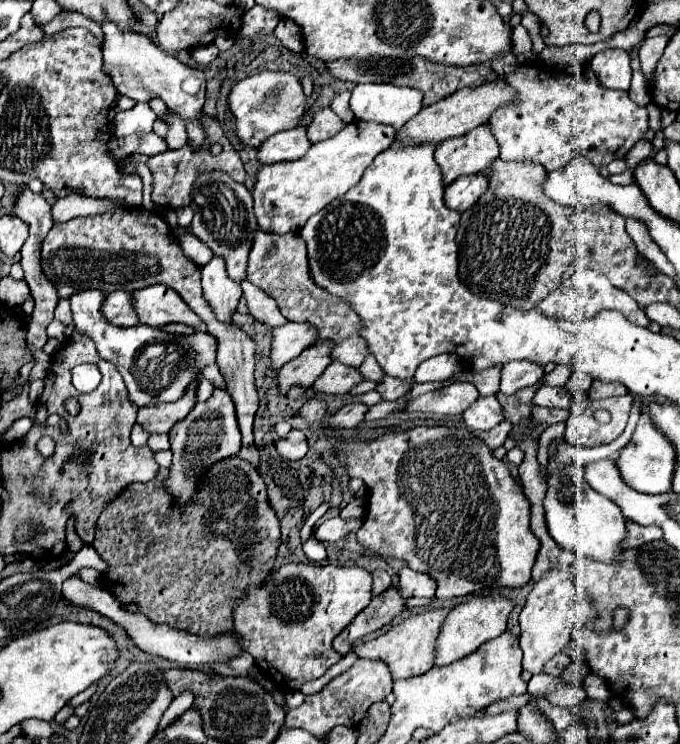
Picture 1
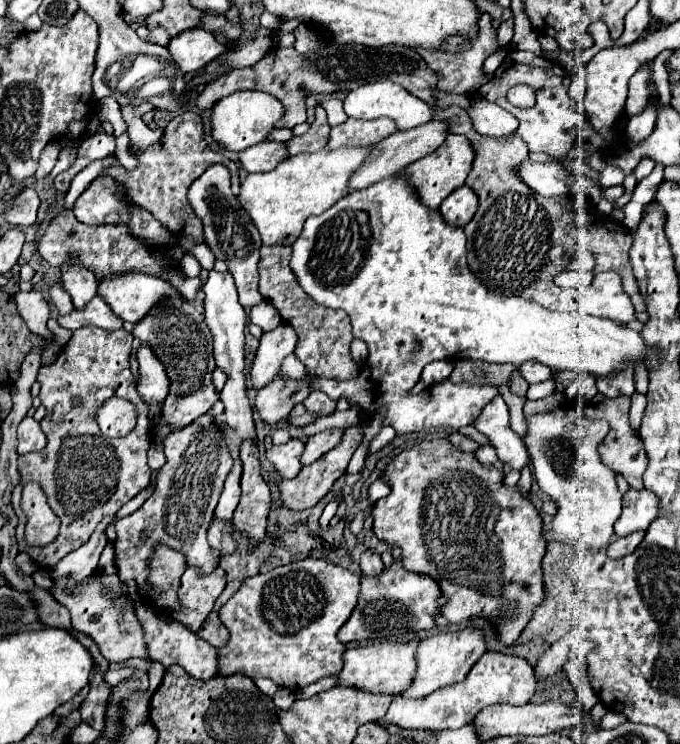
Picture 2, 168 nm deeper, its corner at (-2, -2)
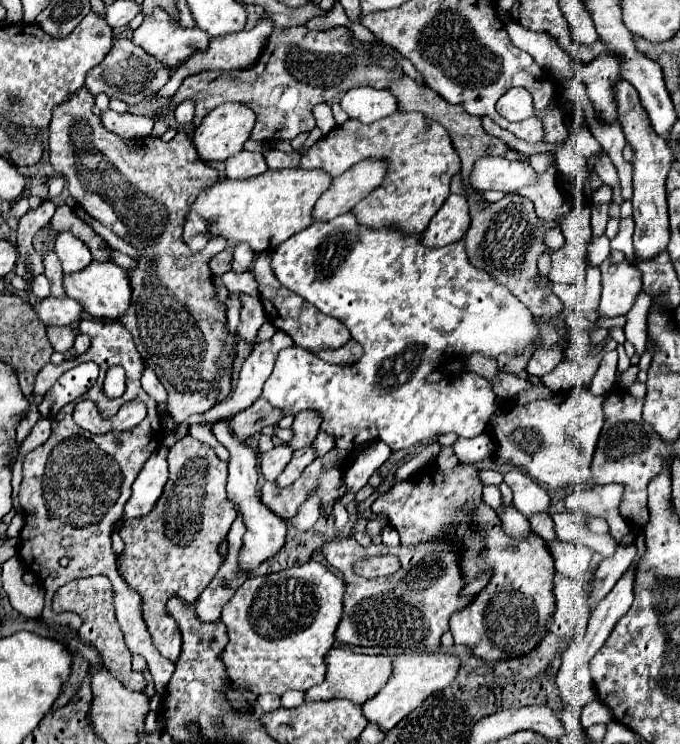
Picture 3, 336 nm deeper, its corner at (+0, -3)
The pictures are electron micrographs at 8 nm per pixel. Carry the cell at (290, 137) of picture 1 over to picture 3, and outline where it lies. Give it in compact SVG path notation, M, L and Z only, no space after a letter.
M240 151L226 159L226 177L228 179L248 179L264 173L266 161L262 153L250 153L250 151Z

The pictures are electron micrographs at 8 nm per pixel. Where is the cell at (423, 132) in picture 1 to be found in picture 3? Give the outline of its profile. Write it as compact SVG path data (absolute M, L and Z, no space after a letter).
M366 159L356 163L352 169L336 177L328 191L316 201L312 211L314 221L330 221L342 213L348 213L358 201L372 193L386 175L386 163L380 159Z

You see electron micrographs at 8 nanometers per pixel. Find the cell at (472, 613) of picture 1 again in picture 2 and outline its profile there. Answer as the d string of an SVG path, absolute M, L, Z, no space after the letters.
M466 626L462 630L440 630L428 638L424 638L418 646L418 652L416 652L416 658L418 658L418 674L416 674L416 680L414 684L402 692L404 696L410 696L410 698L420 698L420 696L426 696L442 686L448 686L448 684L454 684L454 682L460 682L466 678L466 674L470 672L470 668L478 662L478 658L486 652L486 638L484 638L484 632L482 630L476 630L474 626Z

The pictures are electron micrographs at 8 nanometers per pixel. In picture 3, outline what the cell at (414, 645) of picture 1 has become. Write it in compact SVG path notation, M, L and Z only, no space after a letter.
M330 649L326 653L326 677L320 685L306 691L304 701L328 701L328 699L348 699L352 703L364 703L372 699L388 681L392 673L392 657L386 655L358 655L350 649Z

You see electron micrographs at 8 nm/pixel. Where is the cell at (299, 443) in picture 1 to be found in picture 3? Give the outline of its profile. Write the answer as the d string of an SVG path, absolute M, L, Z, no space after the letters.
M278 445L268 453L260 455L260 473L266 481L276 481L276 477L284 471L292 457L292 449L288 445Z

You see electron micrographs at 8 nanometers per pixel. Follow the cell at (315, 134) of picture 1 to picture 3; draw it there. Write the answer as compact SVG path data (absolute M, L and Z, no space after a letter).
M270 149L264 153L264 159L268 163L270 169L290 169L290 167L296 167L302 159L300 153L284 153L284 151L276 151L276 149Z

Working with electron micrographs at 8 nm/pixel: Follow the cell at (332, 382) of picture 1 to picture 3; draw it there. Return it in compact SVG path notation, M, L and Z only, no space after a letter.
M300 411L292 423L294 437L288 441L292 451L312 445L318 435L318 427L320 427L320 417L316 411Z

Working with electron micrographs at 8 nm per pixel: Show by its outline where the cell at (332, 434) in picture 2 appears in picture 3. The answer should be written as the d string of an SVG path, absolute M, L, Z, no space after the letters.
M312 445L294 451L294 455L292 455L288 467L286 467L286 469L280 473L280 477L276 479L278 487L288 487L288 485L292 485L292 483L302 475L302 471L304 471L314 459L316 459L316 455L314 455L314 447L312 447Z

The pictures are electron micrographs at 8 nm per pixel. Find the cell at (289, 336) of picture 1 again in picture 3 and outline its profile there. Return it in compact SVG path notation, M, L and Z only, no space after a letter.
M278 331L272 339L258 343L242 365L234 393L226 401L222 401L216 407L202 413L202 423L214 425L218 421L226 421L226 419L234 417L236 413L248 409L260 397L262 383L272 373L278 353L290 345L292 345L292 337L284 331Z

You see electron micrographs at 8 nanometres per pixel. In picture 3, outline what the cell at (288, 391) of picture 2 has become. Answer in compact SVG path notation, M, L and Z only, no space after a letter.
M258 399L252 403L252 407L240 411L238 415L234 415L228 425L232 429L232 433L240 439L246 441L248 437L252 437L254 433L258 433L262 427L268 425L276 425L282 419L282 413L276 411L266 399Z

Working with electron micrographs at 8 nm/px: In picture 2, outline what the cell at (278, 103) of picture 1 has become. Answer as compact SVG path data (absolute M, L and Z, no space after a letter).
M238 90L238 92L218 100L218 104L214 106L212 138L228 150L242 152L258 142L264 142L268 138L268 134L274 130L278 118L282 118L282 114L284 114L284 106L272 94L256 92L256 90Z

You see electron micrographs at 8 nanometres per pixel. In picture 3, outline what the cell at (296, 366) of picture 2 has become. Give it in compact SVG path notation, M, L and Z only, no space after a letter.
M344 213L328 223L312 223L308 229L292 235L286 241L286 249L272 249L270 267L276 279L290 291L296 291L302 297L306 295L304 299L322 313L340 319L348 327L352 339L364 347L362 359L351 366L340 366L329 364L308 350L292 345L280 351L274 371L264 383L262 397L284 415L296 415L306 409L316 411L322 417L320 429L334 439L334 449L338 451L336 461L340 465L322 471L312 497L308 497L306 503L300 505L300 511L290 519L290 523L302 533L314 527L324 505L346 495L344 463L364 443L378 439L392 451L400 451L440 433L456 433L458 437L476 437L484 433L488 419L496 409L496 395L480 395L480 405L476 399L476 407L472 407L476 413L472 411L472 415L454 415L454 411L466 409L466 397L458 393L440 395L436 393L436 389L440 389L438 385L424 385L426 377L438 369L442 361L448 357L468 357L476 351L488 357L498 357L500 353L520 355L530 343L552 347L560 339L570 339L566 329L554 329L546 321L536 321L508 287L496 283L486 271L472 267L462 239L440 249L430 249L420 243L420 235L366 229L356 225L352 213Z

